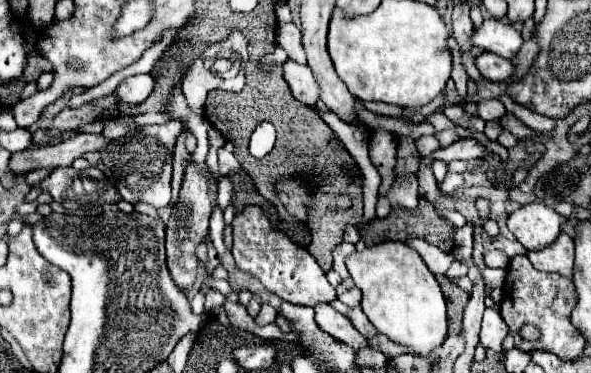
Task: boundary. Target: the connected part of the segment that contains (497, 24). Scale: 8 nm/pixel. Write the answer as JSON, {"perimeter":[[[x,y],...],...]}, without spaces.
{"perimeter":[[[486,18],[478,28],[474,28],[468,42],[502,58],[514,58],[524,40],[516,26],[498,18]]]}

